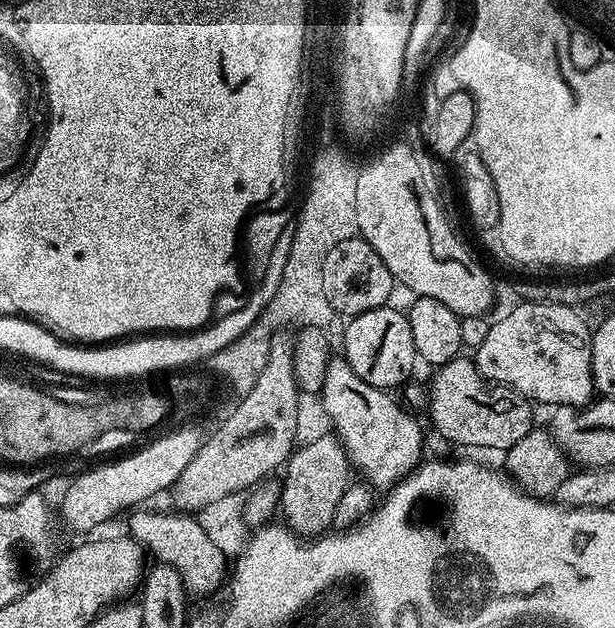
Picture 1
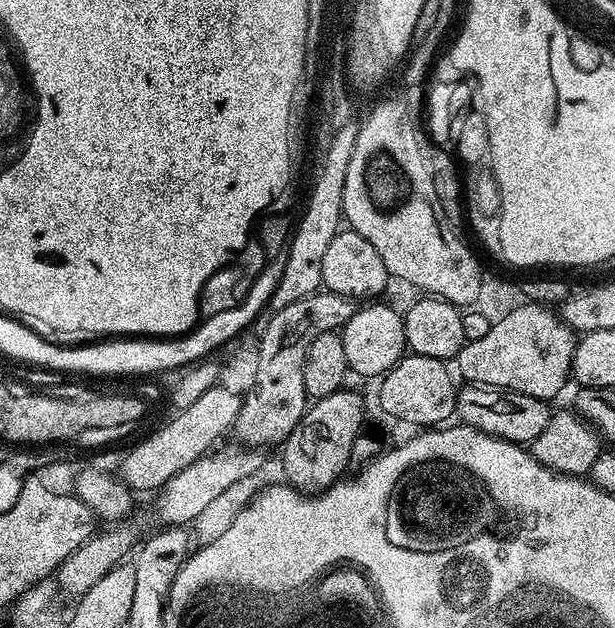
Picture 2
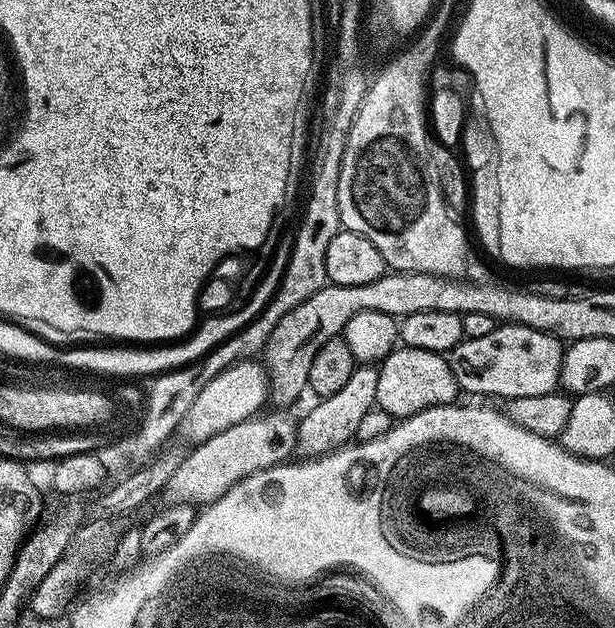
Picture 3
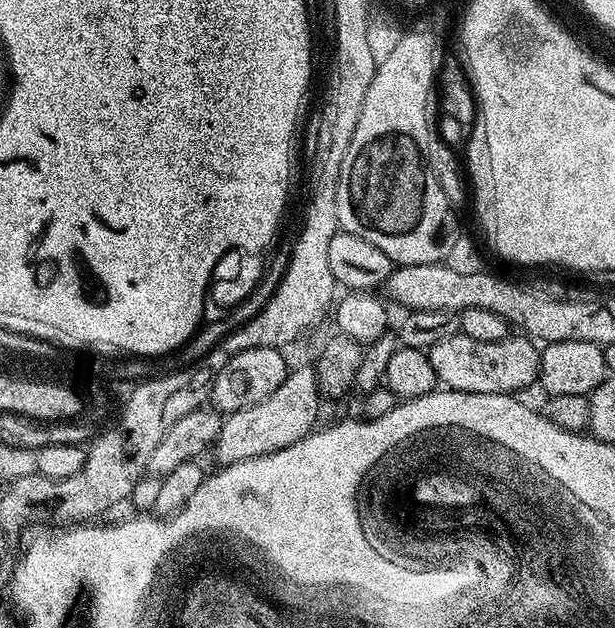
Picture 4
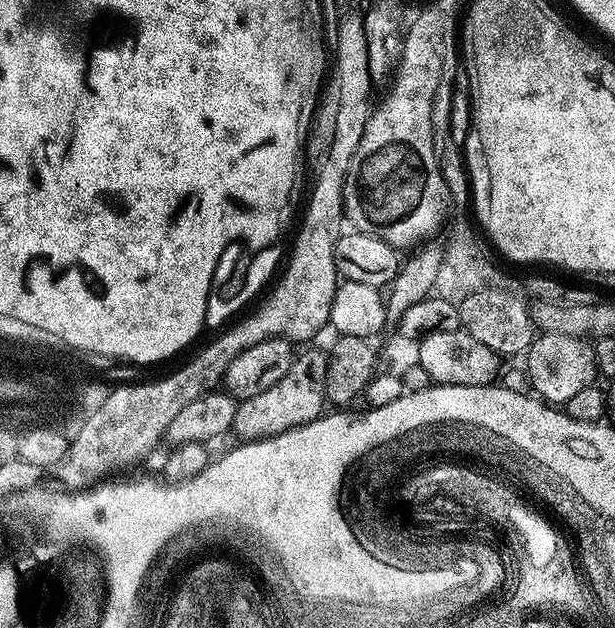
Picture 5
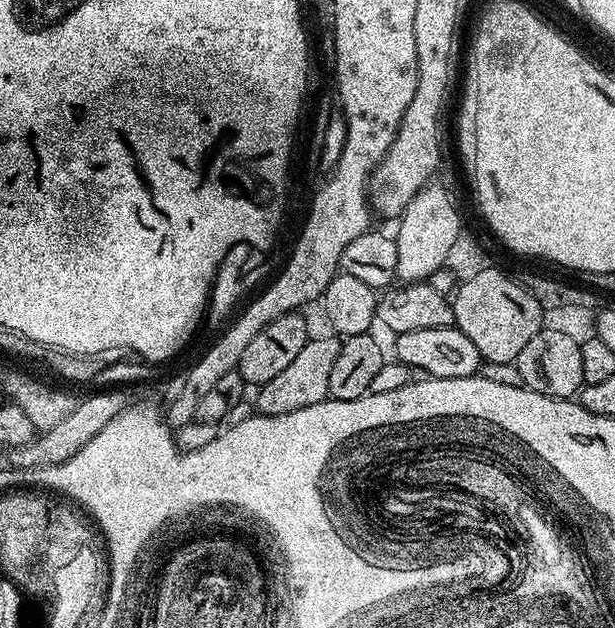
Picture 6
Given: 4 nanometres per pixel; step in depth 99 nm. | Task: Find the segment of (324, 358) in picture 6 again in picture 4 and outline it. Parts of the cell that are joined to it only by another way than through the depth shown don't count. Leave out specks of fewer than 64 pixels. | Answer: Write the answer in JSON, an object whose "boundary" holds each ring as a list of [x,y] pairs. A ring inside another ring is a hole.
{"boundary":[[[293,367],[287,378],[270,394],[270,398],[262,398],[262,402],[254,402],[254,406],[246,406],[237,412],[229,412],[223,417],[221,432],[214,443],[214,451],[221,465],[246,462],[250,458],[269,456],[294,442],[317,427],[316,419],[320,416],[322,397],[318,390],[318,378],[315,367]]]}

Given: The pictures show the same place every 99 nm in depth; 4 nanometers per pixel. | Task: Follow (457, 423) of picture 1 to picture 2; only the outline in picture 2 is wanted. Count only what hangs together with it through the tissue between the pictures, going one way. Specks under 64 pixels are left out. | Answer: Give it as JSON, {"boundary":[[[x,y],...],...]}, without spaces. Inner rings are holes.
{"boundary":[[[465,383],[456,394],[456,412],[459,419],[470,428],[477,428],[500,440],[508,440],[511,444],[531,445],[533,440],[546,430],[553,409],[549,401],[539,400],[530,394],[508,392],[505,388],[493,388],[491,384]]]}

